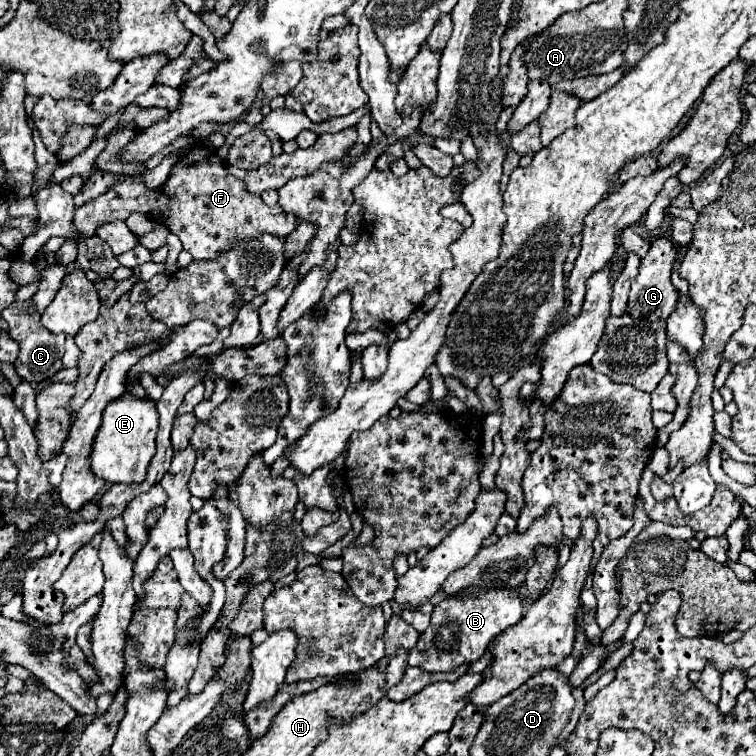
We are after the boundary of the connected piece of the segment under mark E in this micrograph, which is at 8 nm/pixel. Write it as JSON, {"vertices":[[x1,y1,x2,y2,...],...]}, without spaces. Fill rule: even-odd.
{"vertices":[[124,393,108,403,104,409,102,427,92,447,92,473,108,483,142,483,146,479,148,465,156,453,158,413,152,399,144,399,132,393]]}

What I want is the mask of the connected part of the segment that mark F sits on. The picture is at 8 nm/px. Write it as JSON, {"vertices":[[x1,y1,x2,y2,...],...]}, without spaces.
{"vertices":[[132,123,124,125,120,131,112,133,106,139,104,151,96,157,98,169,108,171,114,177,122,175,124,179,122,181,116,179,114,185,104,195,76,209,74,225,84,237,92,237,98,225,104,225,110,221,126,221,130,213,144,213,152,221,166,225,168,231,174,233,182,241,184,249,194,259,202,261,202,259,216,259,224,249,232,247,232,241,236,237,254,239,260,233,286,237,296,229,296,217,292,217,290,213,284,213,280,205,268,207,260,199,260,195,248,193,244,181,230,175,224,161,218,157,218,153,204,145,194,145,188,153,184,153,170,169,168,181,162,187,148,189,142,183,146,165,140,165,140,163,124,165,124,161,118,159,124,145,128,145,128,141,132,141,136,133,140,133,136,125]]}

